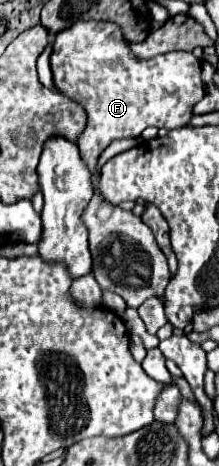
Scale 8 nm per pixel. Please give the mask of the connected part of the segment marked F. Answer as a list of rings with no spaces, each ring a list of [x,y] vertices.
[[[79,21],[55,35],[53,53],[51,53],[51,71],[57,89],[63,95],[73,97],[79,101],[87,111],[87,129],[79,135],[79,151],[83,161],[89,165],[93,173],[93,185],[97,183],[95,163],[101,151],[115,139],[123,137],[139,137],[141,131],[149,125],[153,127],[183,127],[191,119],[191,105],[203,97],[203,83],[201,83],[201,61],[193,53],[185,51],[171,51],[157,55],[153,59],[139,59],[131,53],[129,43],[125,41],[119,25],[111,21]]]

